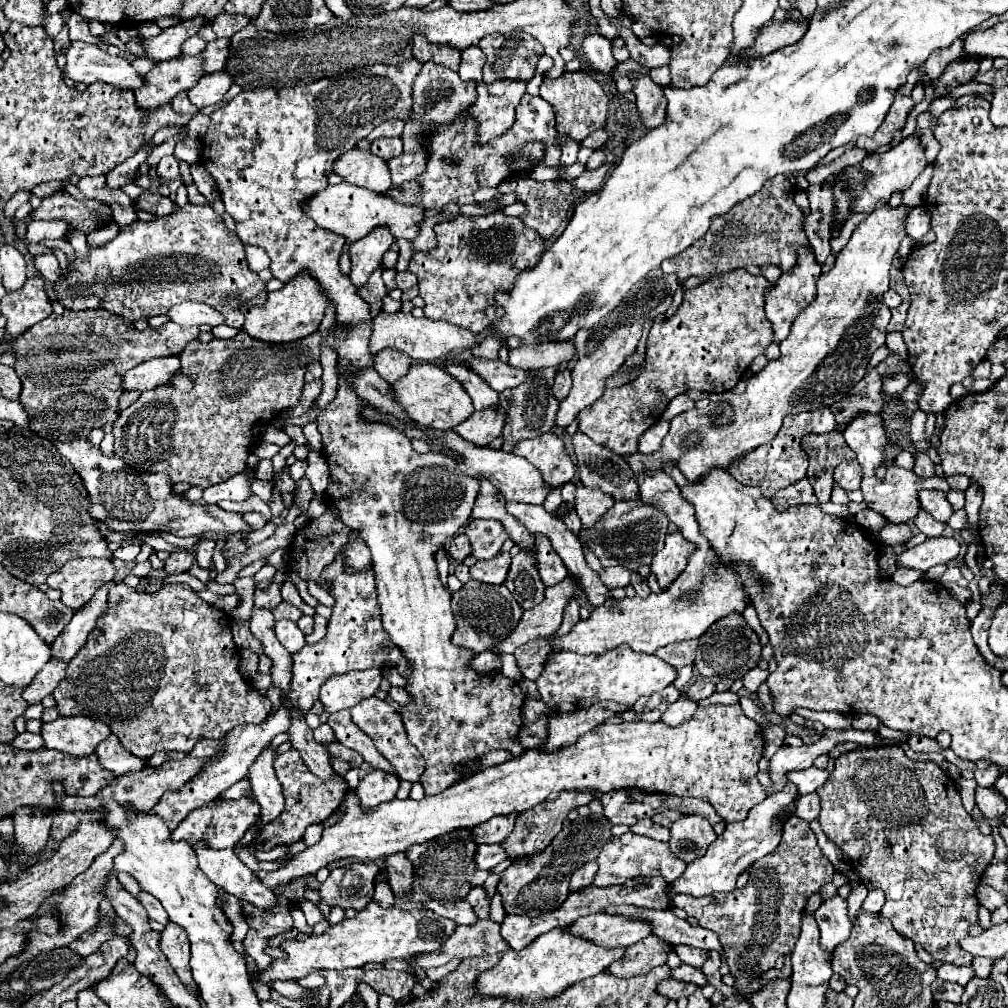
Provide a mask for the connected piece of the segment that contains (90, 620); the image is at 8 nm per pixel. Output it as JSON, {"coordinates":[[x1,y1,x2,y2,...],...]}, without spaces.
{"coordinates":[[108,582,108,586,102,586,92,596,92,600,74,614,74,618,70,620,70,624,64,628,64,634,60,634,60,638,56,638,56,642,52,644,52,660,70,662,76,656,76,652,80,650,80,646,84,646,90,630,94,628,96,618,100,614,104,614,108,590,112,586,114,586,112,582]]}

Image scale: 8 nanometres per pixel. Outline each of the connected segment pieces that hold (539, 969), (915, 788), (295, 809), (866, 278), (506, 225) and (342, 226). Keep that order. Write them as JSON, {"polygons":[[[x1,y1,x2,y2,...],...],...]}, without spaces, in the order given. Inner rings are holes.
{"polygons":[[[556,928,536,938,536,942,532,942,520,952,506,950,498,966,478,974,478,978,474,980,474,992,486,998,504,998,506,1002,536,1004,542,1000,556,998,576,982,604,972,616,958,622,956,624,950,604,950,600,946,584,942,582,938,572,938,566,928]],[[880,746,880,750,856,748,836,758,830,778,816,790,822,802,818,822,826,836,838,844,860,876,862,884,886,894,884,918,892,922,898,934,920,944,934,960,970,966,972,956,960,950,960,938,968,936,968,926,978,922,976,886,994,856,994,836,982,834,970,814,964,810,954,780,934,762,910,760,898,746]],[[294,748,276,756,276,776,282,784,282,792,284,792,286,802,284,802,282,814,276,820,264,824,264,828,260,830,260,834,256,838,256,848,264,850,264,852,268,852,280,844,298,842,310,824,322,824,326,818,330,818,340,808,340,804,344,802,346,792,348,792,348,784,346,784,344,776,334,774,326,780,314,776,308,770,308,766,304,764,304,760,300,758,298,750,294,750]],[[876,206,876,210,856,226,832,270,818,278,816,298,798,314,788,338,780,342,780,356,770,360,762,372,748,380,744,394,736,396,726,392,724,400,710,402,704,410,692,408,678,414,670,422,666,438,672,450,658,450,650,456,628,456,626,460,634,474,648,474,648,470,660,472,666,464,674,464,690,484,696,484,710,470,728,470,732,462,772,440,786,414,832,406,852,390,866,374,872,352,886,340,890,308,884,304,882,294,888,290,892,258,902,238,906,238,906,214,908,208,902,206]],[[500,210,480,218,456,216,450,222,436,224,434,232,436,232,436,246,430,252,414,252,408,266,408,270,418,276,420,296,426,302,424,314,426,318,432,320,446,320,458,324,466,330,472,330,474,334,482,334,482,330,490,326,486,308,494,306,494,294,512,290,516,278,524,270,534,268,540,262,540,254,546,248,546,242,540,238,540,234,536,234,536,230,528,230,528,226,524,226,518,218,504,216]],[[342,182,338,186,328,186,322,190,322,194,312,196,306,202,306,212,312,220,316,220,318,226,336,232,344,236,350,242,356,242,370,234,378,226,386,226,394,238,406,238,414,240,418,236,418,228,424,222,424,208,422,206,406,206,400,202,394,202,392,198,384,194,376,194,368,188,360,188,348,182]]]}

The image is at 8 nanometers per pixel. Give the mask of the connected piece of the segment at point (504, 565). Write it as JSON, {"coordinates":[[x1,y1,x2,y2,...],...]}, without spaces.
{"coordinates":[[498,554,496,558,490,560,478,560,470,568,470,576,486,584,502,584,506,580,508,568,510,568,510,554]]}

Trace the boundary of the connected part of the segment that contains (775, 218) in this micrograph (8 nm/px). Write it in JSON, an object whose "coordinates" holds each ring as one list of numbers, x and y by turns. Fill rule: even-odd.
{"coordinates":[[786,176,768,180,762,186,760,194,738,202,728,214,724,214,724,218,714,218,708,234,700,242,694,242,688,250,684,250,684,254,678,254,676,258,664,262,662,270,674,272,680,280,690,276,712,278,734,268,746,268,748,264,776,264,782,268,782,272,792,270,792,266,796,264,796,248,808,244,808,238,802,230,804,214,794,204,792,196,794,186]]}

